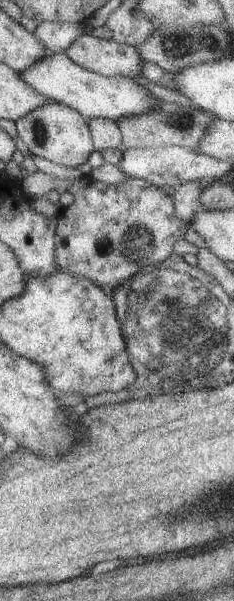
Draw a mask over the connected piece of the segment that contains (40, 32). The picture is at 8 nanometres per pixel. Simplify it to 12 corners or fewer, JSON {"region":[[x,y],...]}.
{"region":[[40,22],[35,38],[49,53],[65,53],[86,24]]}

